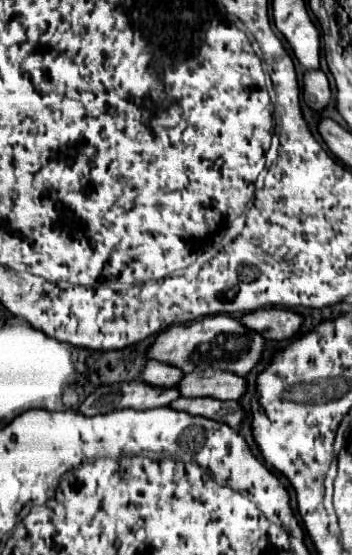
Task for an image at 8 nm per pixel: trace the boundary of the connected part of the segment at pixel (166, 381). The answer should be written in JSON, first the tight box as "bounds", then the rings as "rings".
{"bounds":[142,359,184,385],"rings":[[[150,359],[142,373],[142,379],[152,385],[176,385],[180,377],[184,377],[182,369],[176,369],[174,365],[164,365],[156,359]]]}

